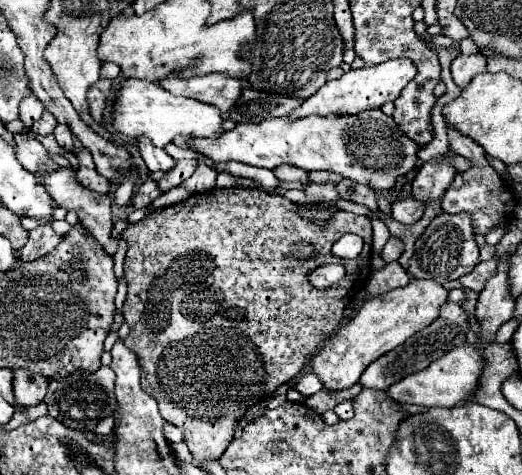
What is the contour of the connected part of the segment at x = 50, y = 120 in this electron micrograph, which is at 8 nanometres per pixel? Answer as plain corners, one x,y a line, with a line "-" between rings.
45,110
43,116
41,116
33,126
31,126
31,130
33,130
35,134
39,134
39,136
49,136
49,134
53,132
55,126
57,126
55,116
53,116
49,110

